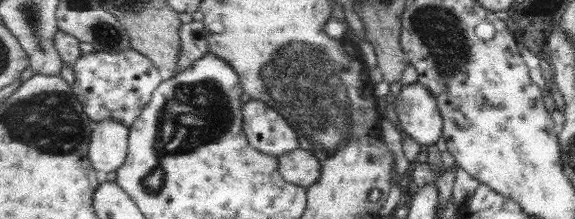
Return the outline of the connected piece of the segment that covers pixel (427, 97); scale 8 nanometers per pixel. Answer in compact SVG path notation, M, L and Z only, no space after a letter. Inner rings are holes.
M416 82L397 88L399 130L419 145L437 145L443 136L443 115L435 95Z

